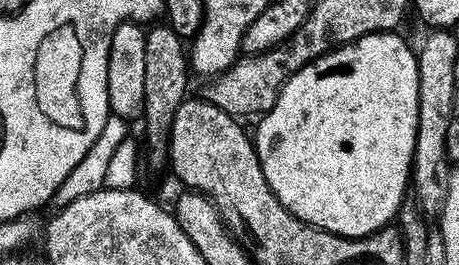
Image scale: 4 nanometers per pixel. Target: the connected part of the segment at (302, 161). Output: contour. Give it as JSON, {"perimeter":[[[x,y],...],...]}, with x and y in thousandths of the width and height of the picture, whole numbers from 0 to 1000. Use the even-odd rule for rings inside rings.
{"perimeter":[[[841,121],[834,128],[802,128],[771,158],[758,158],[736,189],[719,189],[702,219],[688,219],[651,272],[643,272],[617,317],[603,385],[566,449],[569,464],[556,491],[556,547],[560,585],[573,634],[573,664],[582,664],[582,694],[599,725],[599,740],[630,789],[645,823],[693,853],[723,883],[749,898],[797,898],[824,868],[837,868],[863,826],[874,758],[882,747],[887,706],[895,687],[900,634],[900,577],[908,525],[908,442],[913,438],[913,272],[908,268],[908,204],[871,143],[871,125]]]}

